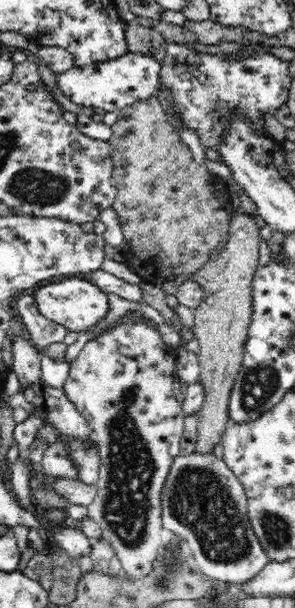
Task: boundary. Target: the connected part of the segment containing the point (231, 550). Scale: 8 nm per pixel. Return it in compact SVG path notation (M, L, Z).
M213 452L209 454L191 453L174 458L166 485L161 493L161 520L168 531L172 531L185 540L184 546L195 558L196 568L200 569L209 581L244 583L256 577L257 573L268 565L269 556L258 541L249 522L245 485L226 465L223 458Z

